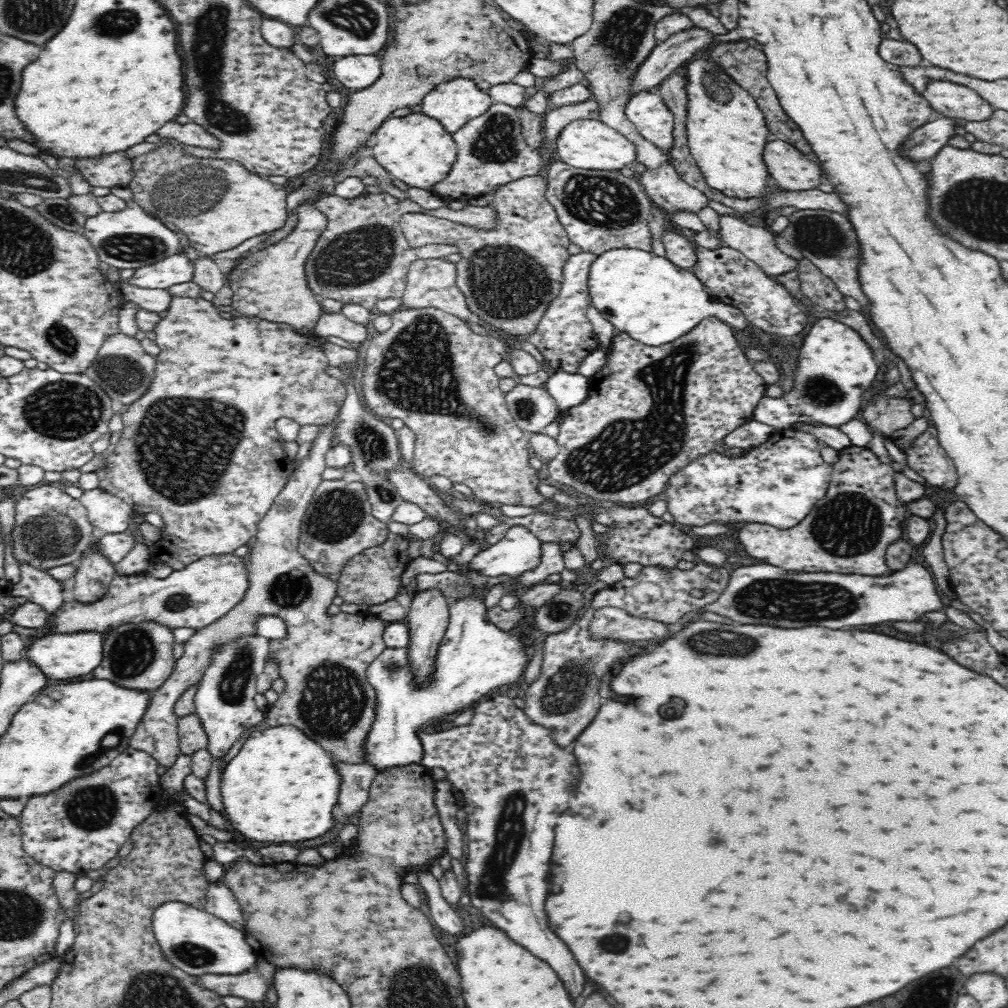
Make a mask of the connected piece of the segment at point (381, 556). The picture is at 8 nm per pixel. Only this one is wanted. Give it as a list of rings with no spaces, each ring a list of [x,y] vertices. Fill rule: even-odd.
[[[389,532],[388,538],[382,544],[367,548],[353,556],[335,578],[337,595],[342,596],[344,602],[366,604],[368,607],[394,600],[401,587],[402,573],[411,562],[407,553],[408,544],[403,535]]]

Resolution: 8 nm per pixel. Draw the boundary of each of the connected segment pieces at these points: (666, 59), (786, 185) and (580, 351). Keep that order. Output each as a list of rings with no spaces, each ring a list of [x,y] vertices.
[[[694,25],[658,42],[632,78],[630,96],[642,91],[655,90],[666,76],[688,62],[698,50],[710,46],[716,36]]]
[[[768,140],[763,159],[778,186],[789,191],[817,188],[822,180],[817,161],[782,140]]]
[[[581,252],[572,255],[563,266],[563,277],[559,293],[553,298],[550,306],[540,319],[536,331],[528,336],[528,342],[533,344],[544,359],[550,363],[552,371],[577,373],[580,364],[596,350],[601,344],[592,329],[592,324],[586,316],[586,310],[591,305],[589,297],[588,275],[591,264],[598,254],[594,252]]]

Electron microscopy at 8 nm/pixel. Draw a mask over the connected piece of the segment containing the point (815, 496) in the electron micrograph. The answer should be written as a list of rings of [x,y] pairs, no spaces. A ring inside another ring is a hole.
[[[800,432],[798,438],[778,435],[762,444],[750,448],[743,455],[727,457],[712,450],[691,460],[680,472],[672,474],[664,489],[667,511],[680,525],[706,526],[706,524],[736,524],[737,522],[760,522],[776,528],[796,526],[812,507],[824,498],[833,474],[833,466],[826,464],[820,455],[822,446],[808,432]]]

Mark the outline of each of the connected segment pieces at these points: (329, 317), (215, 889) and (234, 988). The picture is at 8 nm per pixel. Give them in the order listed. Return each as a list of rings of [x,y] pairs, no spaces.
[[[323,312],[313,328],[314,335],[319,337],[338,337],[348,343],[363,344],[371,337],[370,324],[360,324],[346,318],[342,313]]]
[[[223,881],[209,884],[204,909],[231,924],[234,928],[241,930],[245,928],[240,905],[230,888]]]
[[[258,958],[252,970],[242,974],[201,974],[195,977],[202,988],[217,992],[223,997],[232,995],[252,1002],[262,1002],[266,999],[268,986],[273,983],[277,970],[273,964]]]

